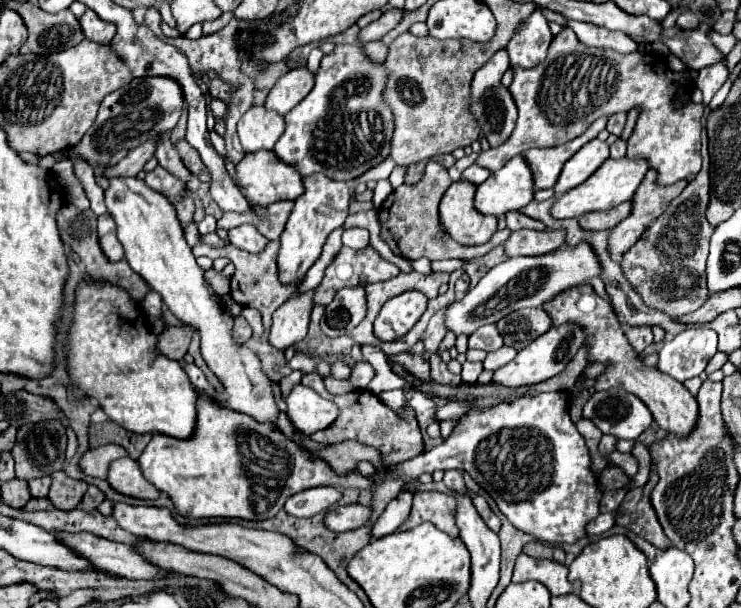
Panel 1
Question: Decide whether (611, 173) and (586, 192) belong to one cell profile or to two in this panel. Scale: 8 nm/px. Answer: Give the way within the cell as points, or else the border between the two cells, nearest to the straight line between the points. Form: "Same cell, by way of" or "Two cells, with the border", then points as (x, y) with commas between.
Same cell, by way of (602, 190)

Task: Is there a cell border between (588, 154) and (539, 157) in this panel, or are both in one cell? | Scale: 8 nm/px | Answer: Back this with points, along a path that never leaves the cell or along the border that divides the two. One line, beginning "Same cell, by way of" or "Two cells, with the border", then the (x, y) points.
Two cells, with the border (553, 189), (554, 184), (556, 184), (562, 173), (564, 164), (584, 144), (597, 138)

